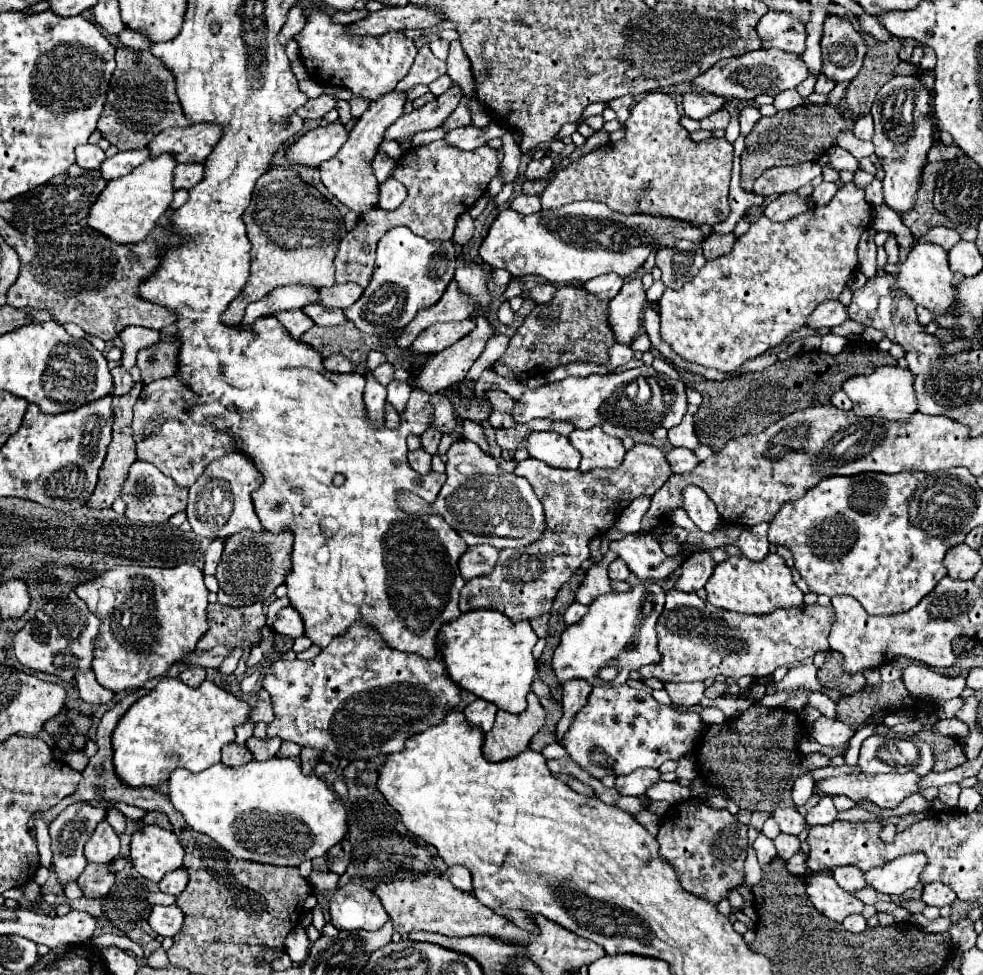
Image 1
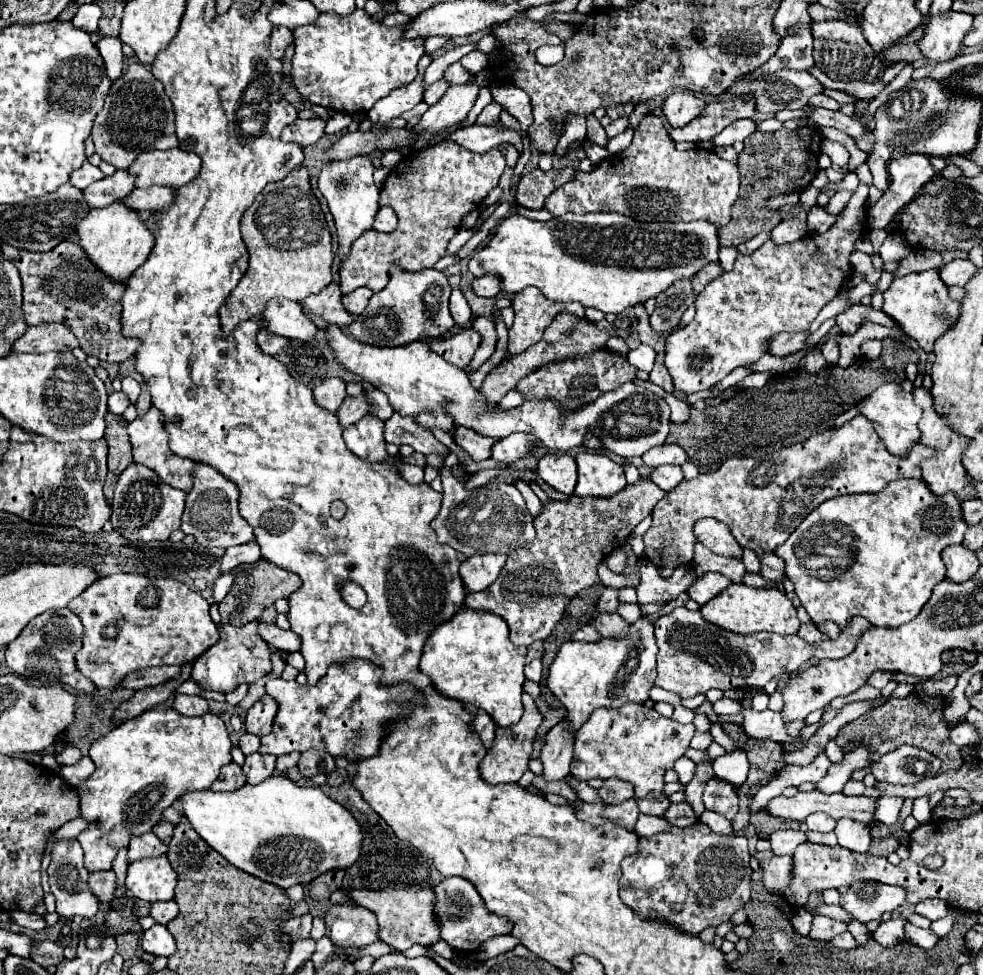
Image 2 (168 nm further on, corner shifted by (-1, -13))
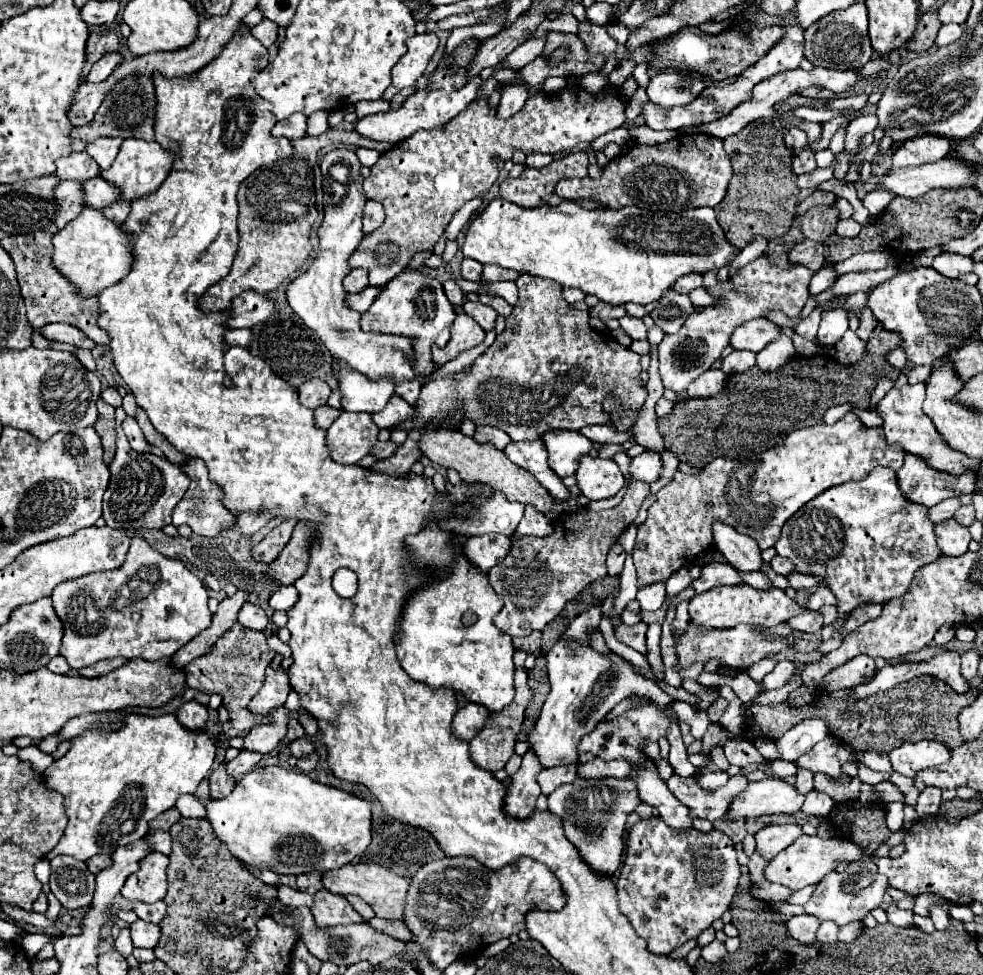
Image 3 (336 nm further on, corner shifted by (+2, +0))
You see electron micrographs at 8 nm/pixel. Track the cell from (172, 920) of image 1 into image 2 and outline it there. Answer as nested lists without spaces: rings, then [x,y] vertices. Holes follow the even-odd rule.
[[[153,925],[151,929],[147,929],[141,937],[141,947],[147,953],[153,953],[157,957],[169,957],[175,951],[175,939],[169,933],[169,929],[165,925]]]

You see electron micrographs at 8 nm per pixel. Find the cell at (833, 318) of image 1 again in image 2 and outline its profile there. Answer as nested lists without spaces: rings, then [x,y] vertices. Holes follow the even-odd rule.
[[[805,331],[775,335],[769,343],[769,353],[783,357],[783,355],[791,355],[795,351],[801,351],[801,349],[805,349],[809,337],[811,337],[811,333],[805,333]]]

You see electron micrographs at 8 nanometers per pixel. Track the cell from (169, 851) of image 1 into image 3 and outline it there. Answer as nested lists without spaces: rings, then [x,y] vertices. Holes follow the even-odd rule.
[[[154,852],[146,856],[146,864],[126,878],[120,894],[130,902],[158,902],[166,896],[166,866],[168,856]]]

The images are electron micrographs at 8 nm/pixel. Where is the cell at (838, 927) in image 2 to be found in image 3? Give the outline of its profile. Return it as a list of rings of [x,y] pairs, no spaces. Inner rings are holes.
[[[808,914],[794,916],[786,922],[786,930],[790,932],[792,938],[796,938],[802,944],[812,944],[816,940],[816,930],[820,926],[818,918],[812,918]]]

